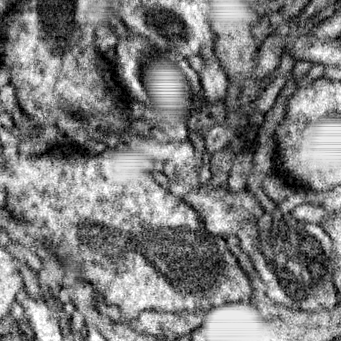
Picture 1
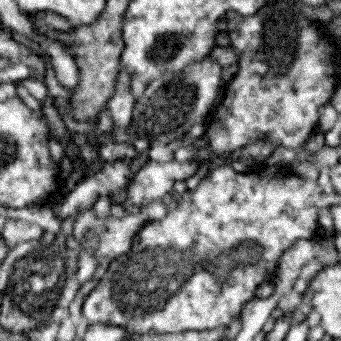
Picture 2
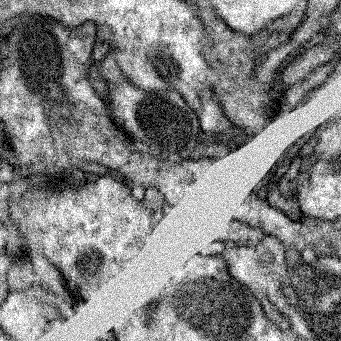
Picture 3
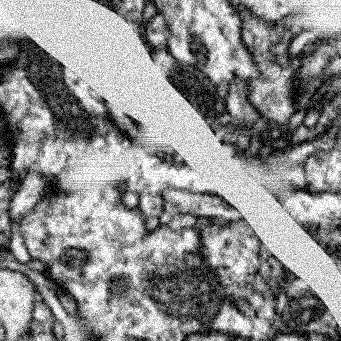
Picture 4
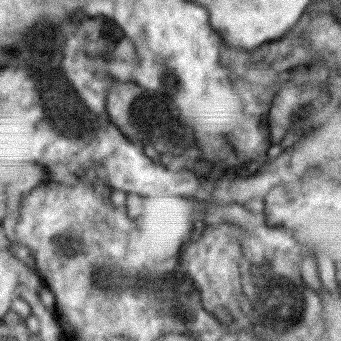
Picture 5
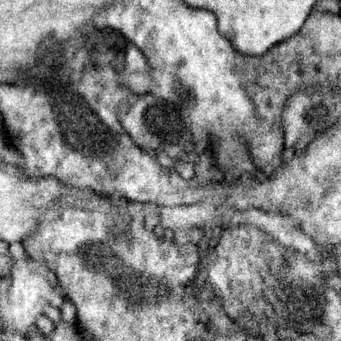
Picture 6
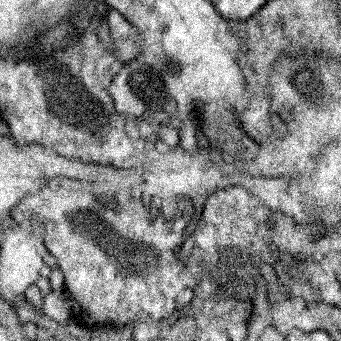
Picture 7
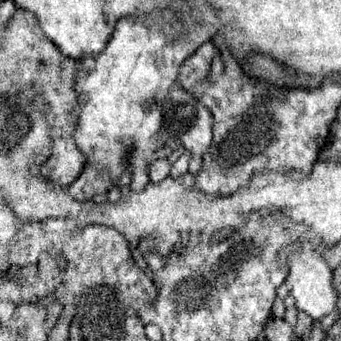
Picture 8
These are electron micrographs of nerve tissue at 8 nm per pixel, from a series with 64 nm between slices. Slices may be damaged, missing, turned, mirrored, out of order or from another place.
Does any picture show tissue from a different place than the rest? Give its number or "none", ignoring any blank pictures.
none

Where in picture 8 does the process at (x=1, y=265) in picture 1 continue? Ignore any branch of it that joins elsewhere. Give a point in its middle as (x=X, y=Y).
(x=309, y=280)

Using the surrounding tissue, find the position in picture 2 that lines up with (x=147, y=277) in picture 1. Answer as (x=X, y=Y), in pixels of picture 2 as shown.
(x=189, y=297)

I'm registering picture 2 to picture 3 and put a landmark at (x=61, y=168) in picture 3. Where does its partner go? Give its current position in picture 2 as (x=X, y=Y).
(x=267, y=156)

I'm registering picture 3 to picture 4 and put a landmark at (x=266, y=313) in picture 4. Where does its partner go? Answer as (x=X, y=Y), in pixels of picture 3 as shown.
(x=302, y=329)

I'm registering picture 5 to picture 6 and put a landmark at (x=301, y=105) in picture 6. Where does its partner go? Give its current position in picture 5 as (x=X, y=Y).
(x=290, y=104)

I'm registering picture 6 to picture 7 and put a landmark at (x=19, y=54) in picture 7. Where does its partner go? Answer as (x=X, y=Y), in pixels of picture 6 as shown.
(x=36, y=85)

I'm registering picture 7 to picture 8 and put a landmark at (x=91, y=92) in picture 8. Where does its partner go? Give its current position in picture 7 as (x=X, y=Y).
(x=231, y=52)

